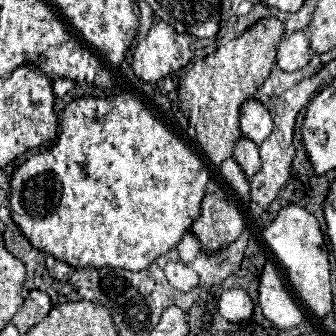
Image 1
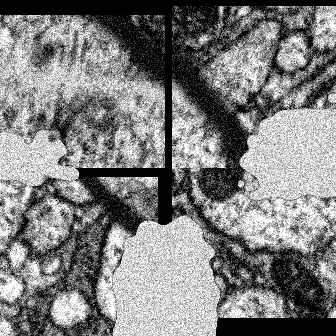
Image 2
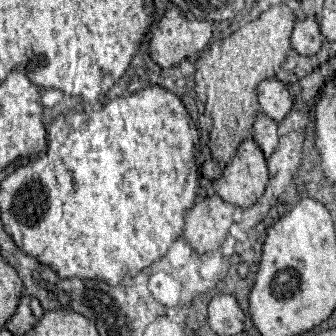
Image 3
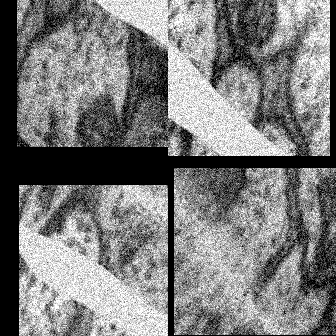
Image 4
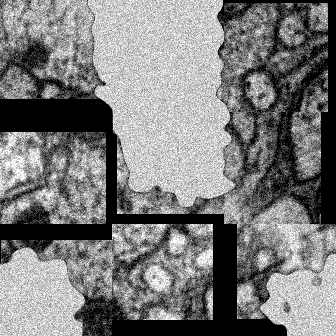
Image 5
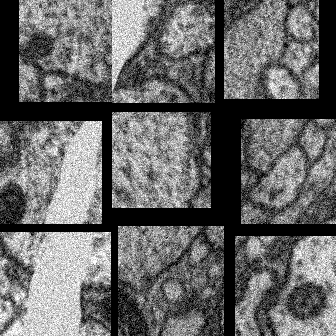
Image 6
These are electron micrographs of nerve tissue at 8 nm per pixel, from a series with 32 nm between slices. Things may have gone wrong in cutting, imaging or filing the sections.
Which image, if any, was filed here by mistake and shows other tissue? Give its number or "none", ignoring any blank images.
4

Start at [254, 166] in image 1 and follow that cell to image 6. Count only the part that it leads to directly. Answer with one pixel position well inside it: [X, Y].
[314, 139]

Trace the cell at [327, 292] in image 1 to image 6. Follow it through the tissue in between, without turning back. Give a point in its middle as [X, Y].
[324, 305]

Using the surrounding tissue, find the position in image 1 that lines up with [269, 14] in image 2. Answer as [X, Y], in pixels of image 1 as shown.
[271, 11]

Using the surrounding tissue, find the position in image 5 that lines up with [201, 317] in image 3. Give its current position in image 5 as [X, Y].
[196, 308]

